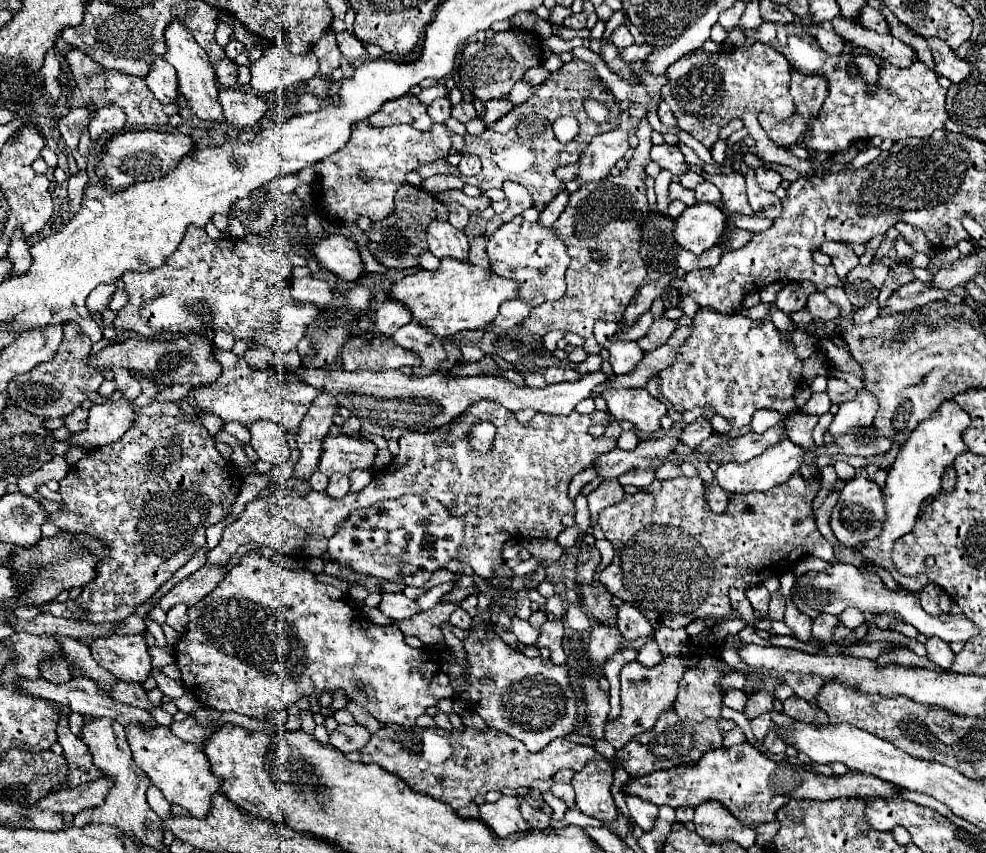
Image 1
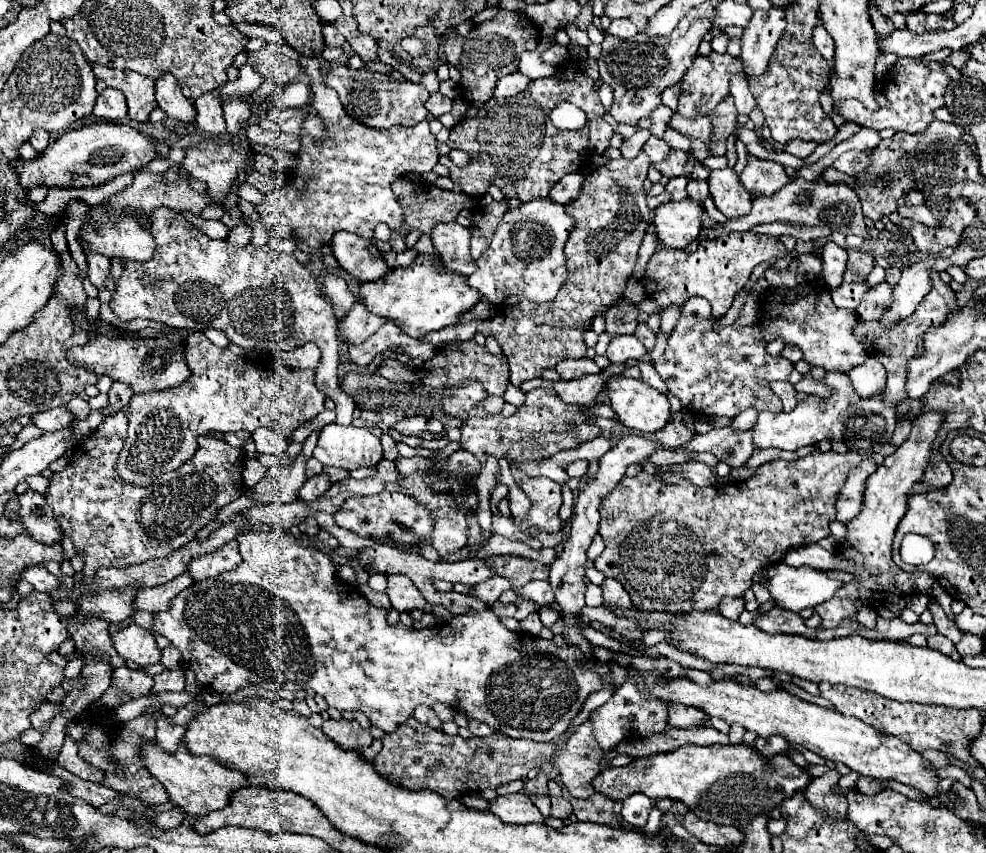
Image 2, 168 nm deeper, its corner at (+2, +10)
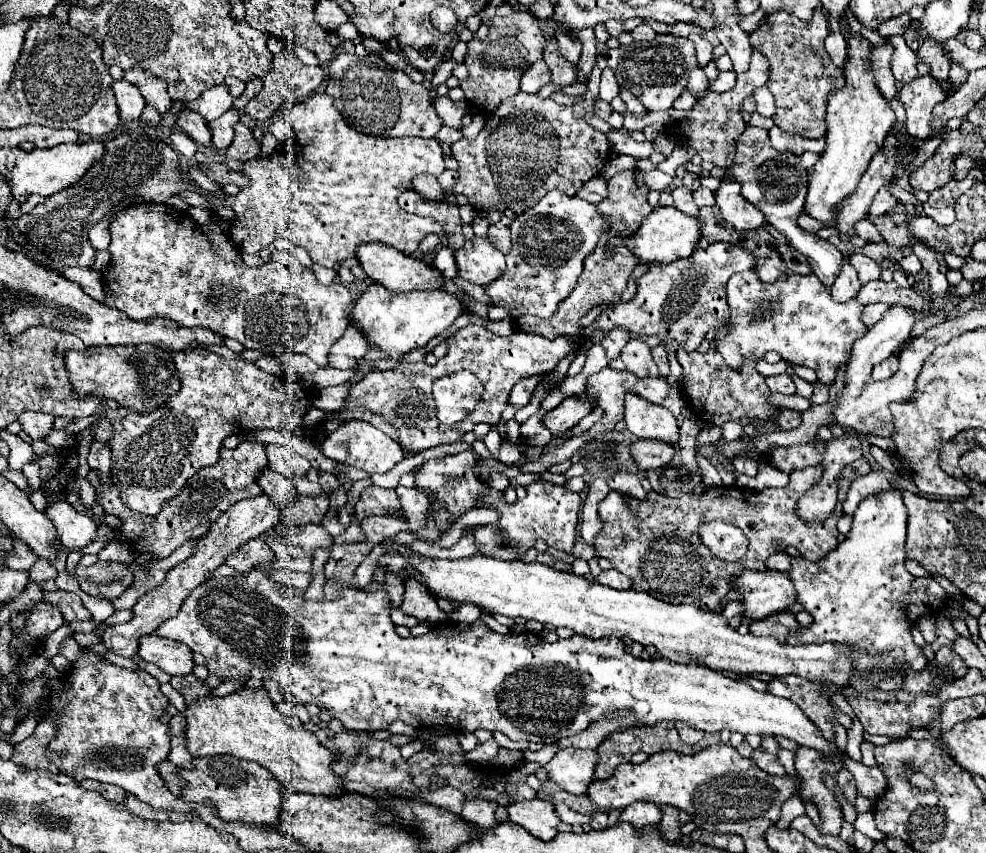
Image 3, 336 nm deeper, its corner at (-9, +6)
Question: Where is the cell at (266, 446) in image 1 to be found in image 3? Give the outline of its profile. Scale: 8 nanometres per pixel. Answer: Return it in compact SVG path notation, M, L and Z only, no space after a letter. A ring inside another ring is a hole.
M267 444L265 450L267 450L267 458L269 458L269 468L287 478L305 476L307 470L311 468L311 464L305 458L301 458L299 454L295 454L291 448L285 448L279 444Z

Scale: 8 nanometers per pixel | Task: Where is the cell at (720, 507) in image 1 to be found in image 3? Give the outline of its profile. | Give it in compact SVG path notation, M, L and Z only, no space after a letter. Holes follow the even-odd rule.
M685 418L679 426L679 442L677 446L681 452L667 464L647 472L647 478L655 492L679 498L685 492L691 492L695 486L701 484L701 470L695 462L695 442L699 434L697 420Z

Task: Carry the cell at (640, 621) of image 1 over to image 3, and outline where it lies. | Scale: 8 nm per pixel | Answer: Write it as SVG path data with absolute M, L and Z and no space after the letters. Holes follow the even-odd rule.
M603 570L601 574L599 574L599 584L605 584L605 586L609 586L609 588L631 588L631 582L627 580L627 576L623 576L621 572L617 572L617 570Z

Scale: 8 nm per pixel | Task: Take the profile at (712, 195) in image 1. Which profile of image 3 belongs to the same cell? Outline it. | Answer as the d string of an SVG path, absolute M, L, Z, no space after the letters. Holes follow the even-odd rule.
M701 186L699 190L695 190L695 192L693 192L693 198L695 198L695 204L697 204L699 208L703 208L703 206L713 206L713 204L715 204L713 192L711 192L709 188L705 188L705 186Z

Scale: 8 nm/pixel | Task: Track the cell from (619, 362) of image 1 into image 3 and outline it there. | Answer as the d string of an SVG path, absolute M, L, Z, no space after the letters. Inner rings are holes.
M629 340L621 350L621 360L625 362L625 368L635 376L659 376L657 364L651 356L651 348L643 340Z

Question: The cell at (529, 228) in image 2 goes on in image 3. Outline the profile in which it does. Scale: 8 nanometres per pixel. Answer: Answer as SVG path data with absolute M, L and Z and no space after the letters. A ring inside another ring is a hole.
M559 190L547 192L533 208L529 208L525 214L519 214L513 224L511 224L511 250L505 256L507 258L507 268L505 274L499 276L497 280L489 282L483 286L485 294L491 298L495 306L505 308L513 318L523 316L523 314L533 314L541 318L553 316L557 310L559 302L563 302L571 290L577 284L577 278L581 276L583 270L583 260L587 254L593 252L593 248L599 242L601 232L607 228L607 220L597 212L595 204L589 204L581 198L575 196L565 196Z

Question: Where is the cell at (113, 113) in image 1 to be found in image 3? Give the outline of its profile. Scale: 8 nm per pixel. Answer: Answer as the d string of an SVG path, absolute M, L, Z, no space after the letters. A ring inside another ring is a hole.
M119 80L113 84L113 92L115 92L117 106L119 106L119 118L121 120L139 120L139 116L145 108L145 100L139 94L139 90L133 84Z

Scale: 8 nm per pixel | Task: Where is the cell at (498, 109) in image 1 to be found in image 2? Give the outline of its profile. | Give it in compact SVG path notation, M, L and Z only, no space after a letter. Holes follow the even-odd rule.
M512 72L508 76L504 76L502 80L498 80L498 86L494 90L496 98L506 98L506 96L516 96L520 92L526 90L526 86L530 84L530 78L524 76L522 72Z

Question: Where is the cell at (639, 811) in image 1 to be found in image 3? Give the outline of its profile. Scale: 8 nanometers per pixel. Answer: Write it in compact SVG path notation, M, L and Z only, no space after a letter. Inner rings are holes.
M633 802L631 806L627 806L623 810L619 822L629 822L635 828L659 824L661 822L661 808L657 808L657 804L649 804L649 802Z

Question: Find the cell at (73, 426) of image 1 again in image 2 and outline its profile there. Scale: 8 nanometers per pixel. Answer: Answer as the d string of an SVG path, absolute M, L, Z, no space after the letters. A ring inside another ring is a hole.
M58 406L58 408L46 410L46 412L32 414L32 424L36 424L42 432L62 430L62 428L66 428L66 424L70 424L72 420L74 420L74 416L72 416L70 410L64 408L64 406Z

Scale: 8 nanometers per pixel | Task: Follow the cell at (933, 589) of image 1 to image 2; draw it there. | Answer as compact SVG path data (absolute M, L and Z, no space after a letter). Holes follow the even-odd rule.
M932 602L932 604L930 604L930 612L932 612L932 616L934 616L934 624L936 624L938 632L940 632L942 636L950 638L954 644L958 644L960 638L962 638L962 634L960 634L960 630L946 618L946 614L944 614L944 610L938 606L938 602Z

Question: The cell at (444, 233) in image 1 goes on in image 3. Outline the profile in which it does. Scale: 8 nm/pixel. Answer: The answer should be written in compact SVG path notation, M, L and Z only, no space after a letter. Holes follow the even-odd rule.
M479 236L467 240L465 246L455 252L455 262L459 270L457 276L479 286L493 282L505 270L505 256L493 248L487 238Z

